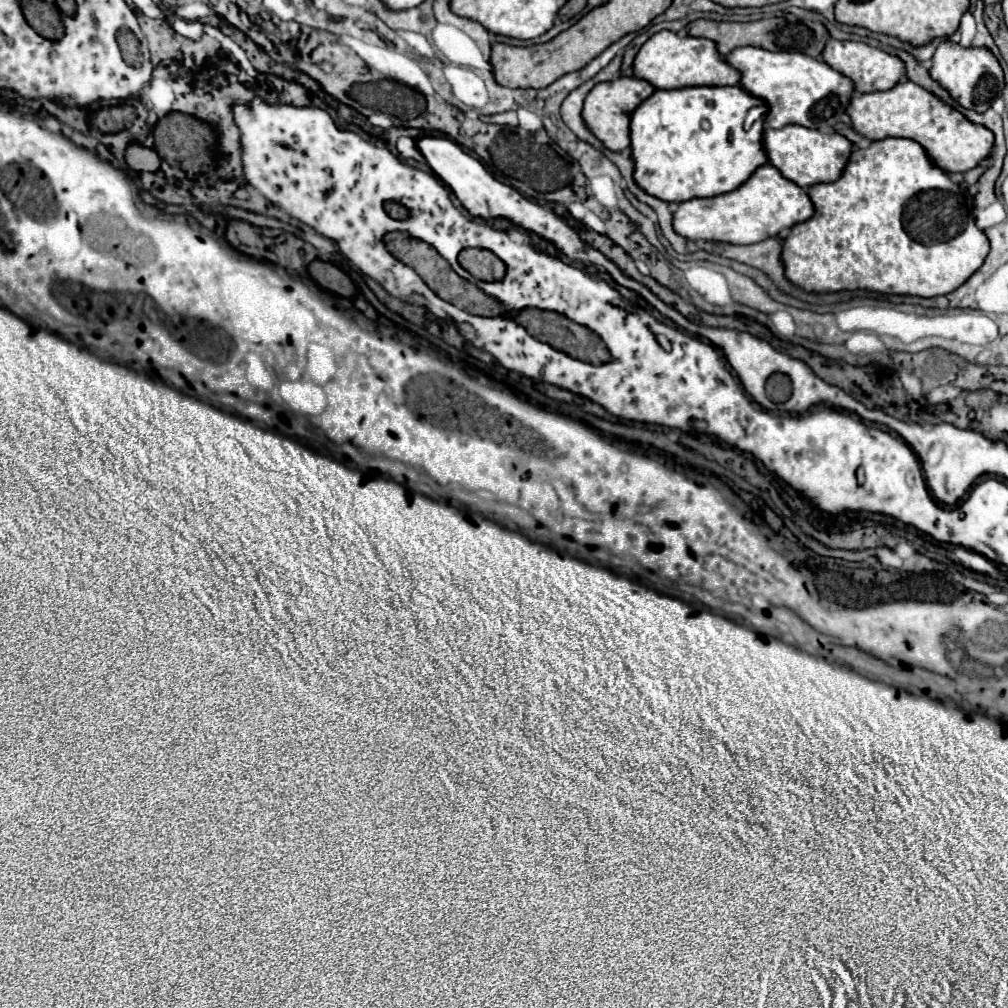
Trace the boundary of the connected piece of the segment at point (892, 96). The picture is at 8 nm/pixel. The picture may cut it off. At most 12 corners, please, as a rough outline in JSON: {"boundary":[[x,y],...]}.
{"boundary":[[908,79],[854,95],[852,127],[870,141],[912,139],[948,173],[976,167],[994,147]]}

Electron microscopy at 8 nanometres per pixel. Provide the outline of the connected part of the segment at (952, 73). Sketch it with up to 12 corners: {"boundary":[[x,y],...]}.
{"boundary":[[938,45],[930,77],[984,113],[1004,89],[986,47]]}

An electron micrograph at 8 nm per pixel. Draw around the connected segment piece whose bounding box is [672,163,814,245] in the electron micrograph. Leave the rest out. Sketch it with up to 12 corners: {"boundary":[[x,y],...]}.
{"boundary":[[760,165],[738,189],[690,199],[674,231],[752,245],[814,215],[808,193]]}

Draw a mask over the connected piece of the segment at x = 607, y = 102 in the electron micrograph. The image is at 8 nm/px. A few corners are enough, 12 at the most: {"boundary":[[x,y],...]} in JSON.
{"boundary":[[618,77],[584,99],[582,119],[606,149],[630,147],[630,115],[652,93]]}

